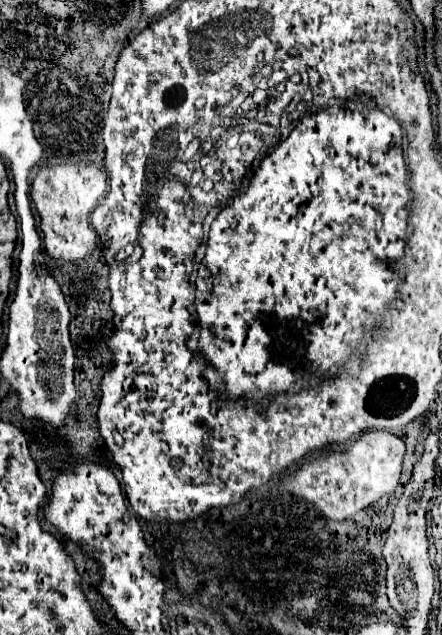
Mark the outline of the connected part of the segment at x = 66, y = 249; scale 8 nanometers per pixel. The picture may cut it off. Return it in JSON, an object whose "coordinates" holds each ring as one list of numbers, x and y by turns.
{"coordinates":[[56,164,40,168,32,180,32,202,40,214,40,228,44,232,46,254,52,260,66,260,70,264,78,264,90,252,96,250,96,232,92,232,90,214,94,212,98,198,106,192,107,172,88,164]]}

